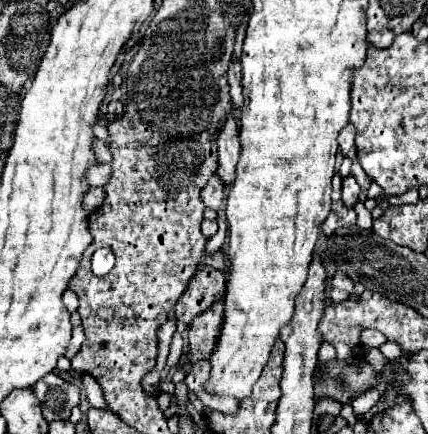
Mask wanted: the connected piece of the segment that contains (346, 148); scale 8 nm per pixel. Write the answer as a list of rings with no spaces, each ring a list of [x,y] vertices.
[[[347,124],[345,126],[345,130],[341,130],[341,134],[339,134],[339,150],[341,150],[341,154],[343,156],[347,156],[347,158],[355,158],[355,142],[353,142],[353,138],[355,138],[355,134],[353,134],[353,126],[351,124]]]

